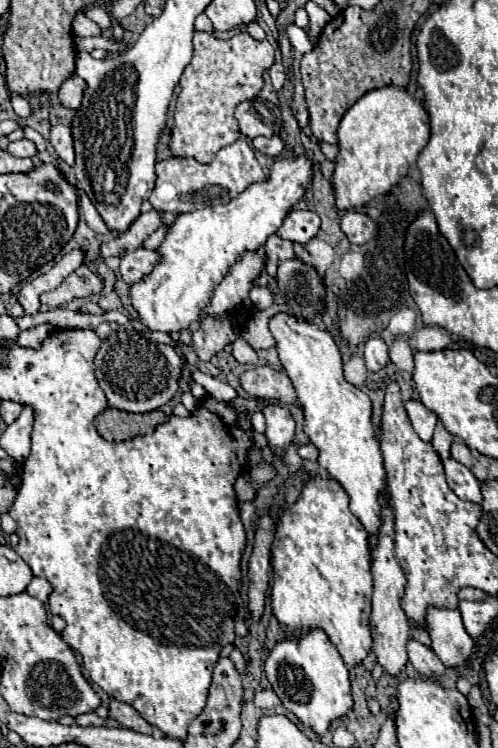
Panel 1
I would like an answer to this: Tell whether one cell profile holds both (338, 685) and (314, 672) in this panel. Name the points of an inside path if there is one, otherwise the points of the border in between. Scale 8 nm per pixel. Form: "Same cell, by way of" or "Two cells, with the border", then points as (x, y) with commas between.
Same cell, by way of (326, 678)

